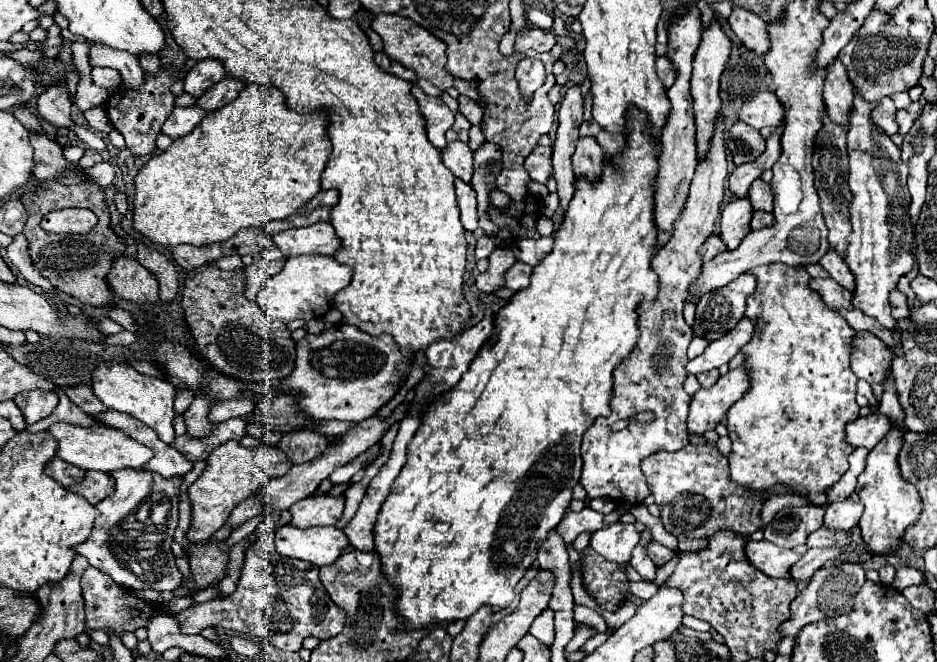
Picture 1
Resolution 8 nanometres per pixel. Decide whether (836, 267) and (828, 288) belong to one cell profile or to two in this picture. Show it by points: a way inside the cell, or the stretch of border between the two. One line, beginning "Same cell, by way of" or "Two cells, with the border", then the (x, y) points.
Two cells, with the border (829, 276), (832, 277), (832, 279), (835, 279), (840, 285), (842, 285), (842, 287), (849, 289), (851, 292)

